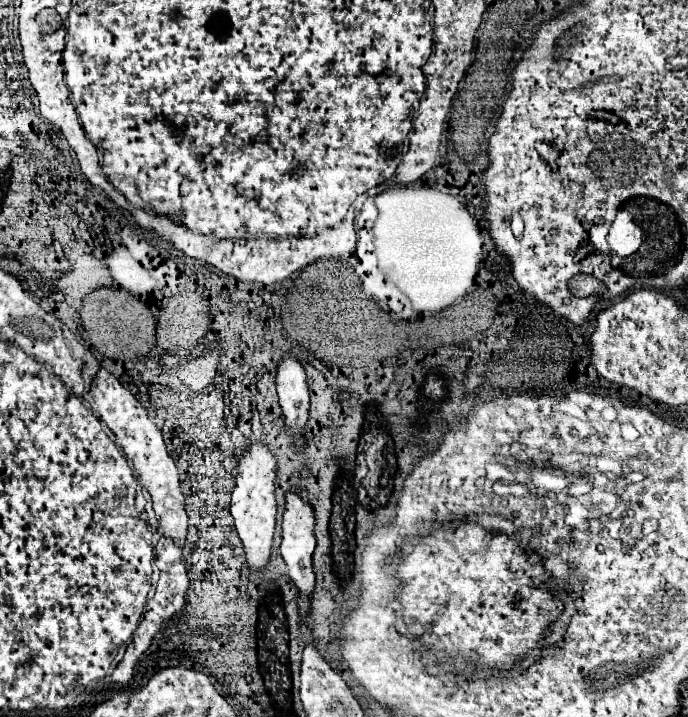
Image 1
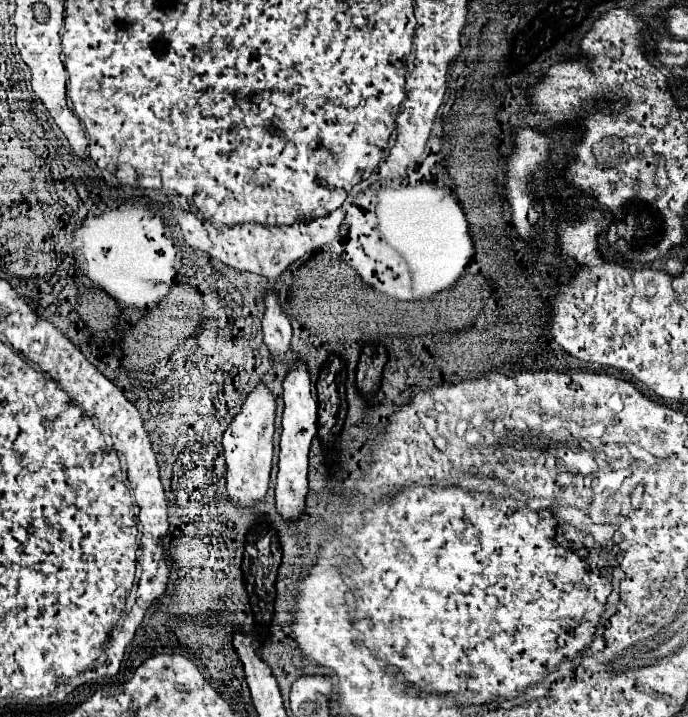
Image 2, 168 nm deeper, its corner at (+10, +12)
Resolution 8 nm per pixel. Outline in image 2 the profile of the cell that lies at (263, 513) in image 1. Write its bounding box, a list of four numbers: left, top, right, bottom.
[222,386,276,508]

